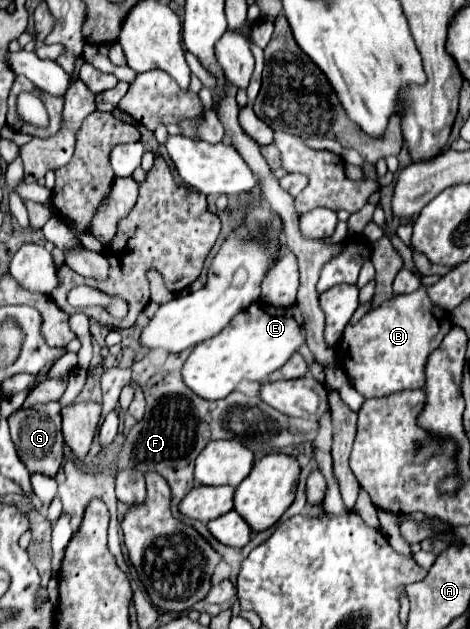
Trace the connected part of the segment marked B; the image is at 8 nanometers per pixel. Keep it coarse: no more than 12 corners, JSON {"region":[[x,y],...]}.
{"region":[[425,288],[345,326],[337,360],[365,398],[423,388],[451,320]]}

